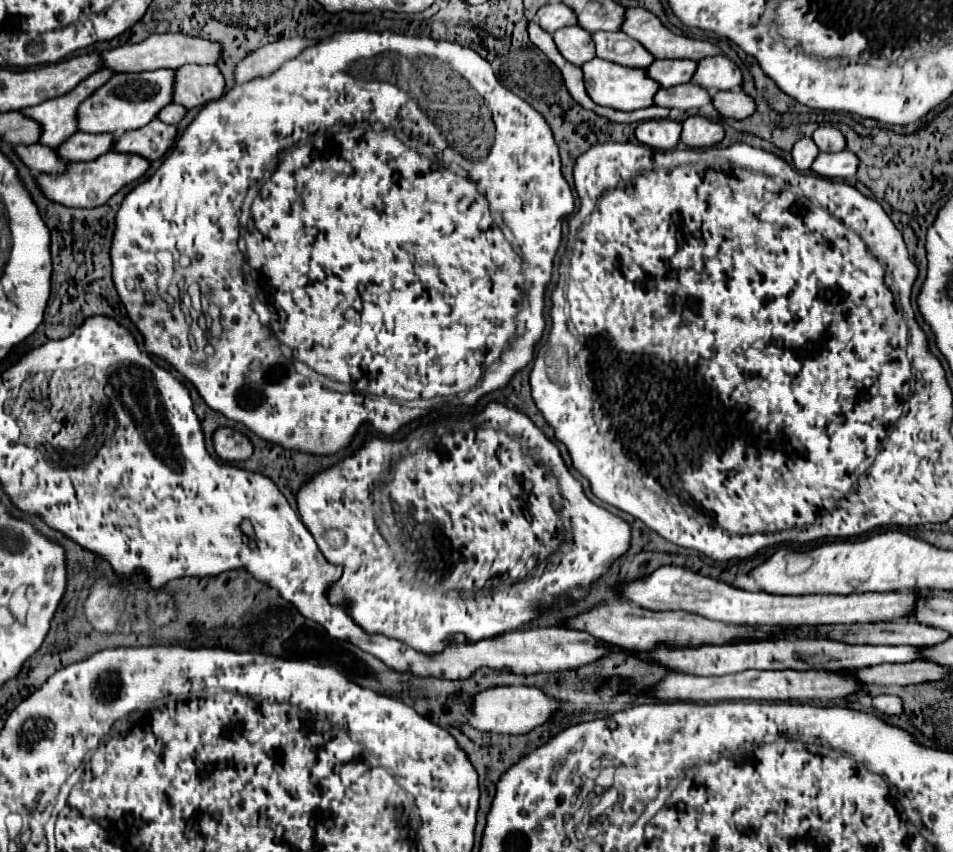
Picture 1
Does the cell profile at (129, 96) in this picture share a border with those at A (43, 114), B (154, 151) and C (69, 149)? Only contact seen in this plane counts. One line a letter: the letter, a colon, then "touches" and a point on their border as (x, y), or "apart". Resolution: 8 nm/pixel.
A: touches (86, 98)
B: touches (137, 128)
C: touches (97, 133)

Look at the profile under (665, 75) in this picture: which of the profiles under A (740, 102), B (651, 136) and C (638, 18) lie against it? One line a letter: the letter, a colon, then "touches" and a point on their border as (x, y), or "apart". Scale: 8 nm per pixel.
A: apart
B: apart
C: touches (676, 58)

